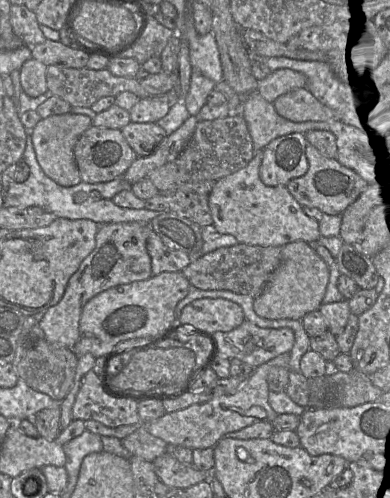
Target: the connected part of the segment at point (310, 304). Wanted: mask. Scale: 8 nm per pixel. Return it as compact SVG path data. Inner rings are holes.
M288 243L282 247L280 265L263 291L254 298L254 311L258 316L268 319L302 320L306 314L320 308L329 277L329 266L309 243Z

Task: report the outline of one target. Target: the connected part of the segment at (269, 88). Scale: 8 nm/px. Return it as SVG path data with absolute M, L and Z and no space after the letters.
M287 68L271 71L264 79L258 80L257 92L268 102L297 88L306 88L307 77Z

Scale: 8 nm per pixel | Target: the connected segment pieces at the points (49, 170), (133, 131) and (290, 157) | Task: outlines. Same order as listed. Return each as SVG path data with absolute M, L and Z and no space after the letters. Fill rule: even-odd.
M69 112L41 119L31 130L37 161L44 173L57 184L71 187L82 181L74 157L74 147L80 136L91 126L90 117Z
M131 121L121 129L121 132L138 157L151 155L167 136L165 130L154 122Z
M292 133L272 140L263 150L263 158L260 167L260 178L267 186L286 186L292 179L306 174L309 168L306 156L308 145L305 134Z

